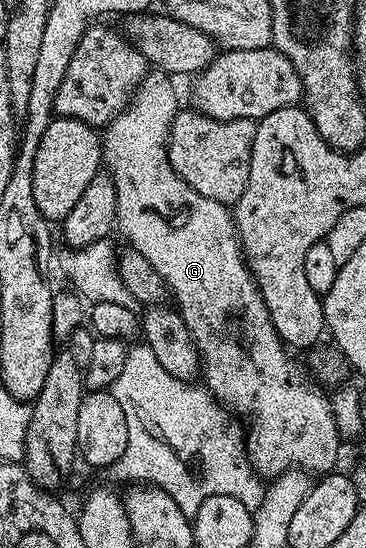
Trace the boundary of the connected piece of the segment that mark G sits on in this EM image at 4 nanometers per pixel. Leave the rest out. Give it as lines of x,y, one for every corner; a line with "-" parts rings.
163,72
148,73
144,77
144,83
133,94
128,107
113,122
109,122
107,126
103,127
102,162
106,167
107,173
112,175
114,188
118,196
116,221
118,223
119,233
122,232
128,237
127,245
131,249
142,252
142,256
146,256
146,260
150,260
150,264
154,264
154,272
158,272
158,276
162,276
162,280
165,286
168,287
171,297
173,299
176,297
177,303
175,302
175,305
178,307
180,316
186,324
190,336
194,340
196,351
200,353
200,374
202,375
202,379
204,378
205,383
203,382
203,385
206,387
208,393
224,407
225,411
231,412
241,419
248,418
249,423
247,422
246,426
246,449
248,451
248,462
252,465
253,470
264,480
273,480
287,470
294,469
311,472
316,476
323,476
337,469
336,457
339,456
340,445
342,445
342,439
336,427
334,416
332,415
332,403
329,395
317,385
313,375
305,367
304,371
294,359
288,358
288,354
290,355
289,347
285,346
284,339
280,338
276,331
276,326
272,323
270,312
266,308
266,300
262,298
260,285
257,284
256,277
252,275
252,270
248,267
245,259
240,236
236,233
233,211
223,202
210,200
206,196
194,192
194,188
190,188
190,184
186,184
186,180
179,178
174,172
172,165
169,164
168,133
172,127
174,116
178,112
178,105
176,106
176,86
172,82
175,81

